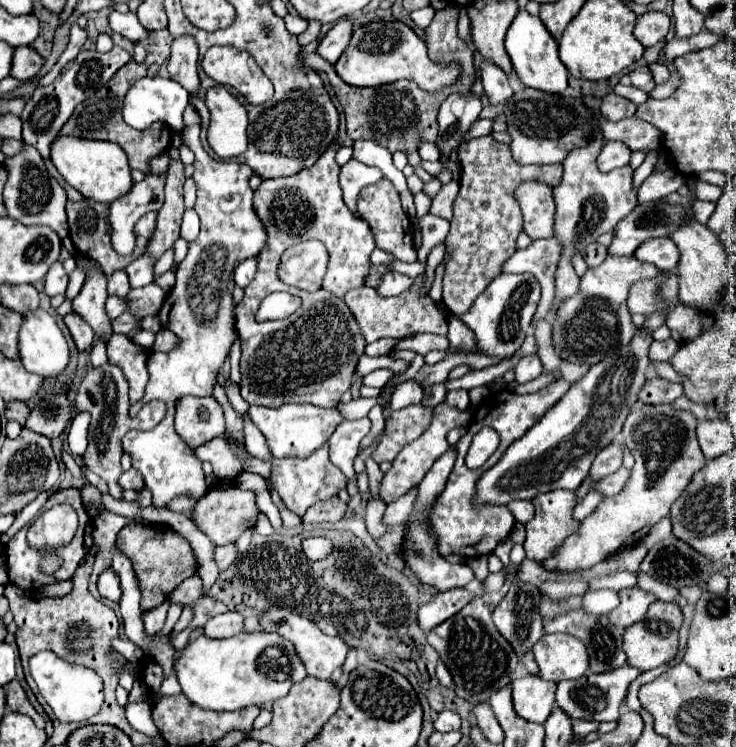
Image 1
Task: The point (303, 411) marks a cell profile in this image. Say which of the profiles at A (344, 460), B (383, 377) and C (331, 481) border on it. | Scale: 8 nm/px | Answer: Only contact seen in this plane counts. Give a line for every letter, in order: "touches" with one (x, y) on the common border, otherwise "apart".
A: touches (333, 431)
B: apart
C: touches (300, 457)

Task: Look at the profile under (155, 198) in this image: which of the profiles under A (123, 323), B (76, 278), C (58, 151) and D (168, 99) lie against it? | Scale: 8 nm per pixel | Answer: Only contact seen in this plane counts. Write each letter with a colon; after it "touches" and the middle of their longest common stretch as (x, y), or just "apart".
A: apart
B: apart
C: touches (123, 195)
D: apart

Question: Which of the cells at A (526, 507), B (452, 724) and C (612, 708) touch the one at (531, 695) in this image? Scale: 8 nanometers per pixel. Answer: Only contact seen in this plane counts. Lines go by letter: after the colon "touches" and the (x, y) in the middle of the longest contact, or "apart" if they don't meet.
A: apart
B: apart
C: touches (554, 694)

